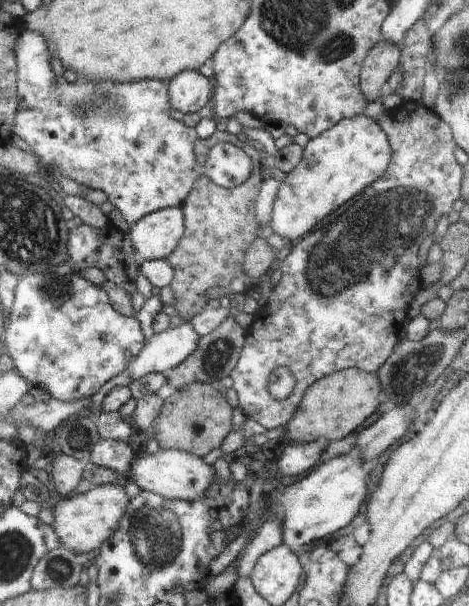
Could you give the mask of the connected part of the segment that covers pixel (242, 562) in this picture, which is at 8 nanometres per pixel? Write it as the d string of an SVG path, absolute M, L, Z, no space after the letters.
M277 517L263 518L262 524L253 536L250 543L245 545L237 559L237 573L239 577L250 577L251 570L255 567L257 559L270 549L282 544L283 525Z

